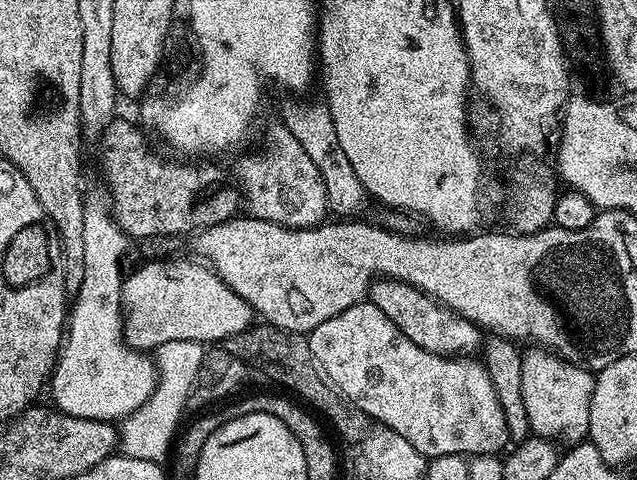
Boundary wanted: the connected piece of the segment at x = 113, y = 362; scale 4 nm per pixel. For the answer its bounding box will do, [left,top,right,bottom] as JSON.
[49,189,159,423]

